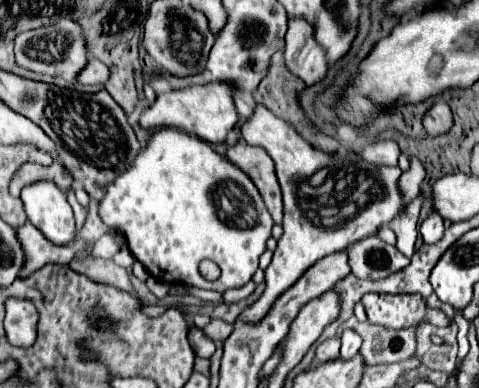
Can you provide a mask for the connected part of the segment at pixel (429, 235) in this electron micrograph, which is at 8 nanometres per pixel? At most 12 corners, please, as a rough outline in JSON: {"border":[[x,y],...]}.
{"border":[[428,215],[420,233],[424,243],[438,243],[444,223],[438,215]]}

